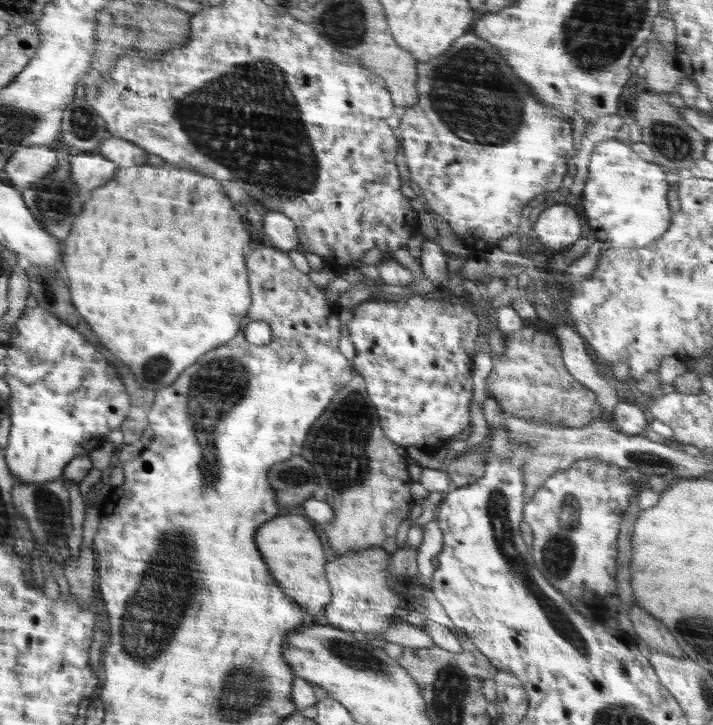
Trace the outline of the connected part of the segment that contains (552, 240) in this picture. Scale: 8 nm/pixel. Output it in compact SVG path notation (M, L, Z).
M549 203L533 224L548 254L570 248L582 236L579 213L566 203Z

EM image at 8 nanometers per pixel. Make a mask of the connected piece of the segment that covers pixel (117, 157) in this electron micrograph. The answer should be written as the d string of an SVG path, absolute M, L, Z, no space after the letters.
M112 136L108 140L102 142L100 154L110 160L110 162L117 164L119 167L140 166L148 163L148 152L142 147L130 142L130 140L120 140L120 137Z

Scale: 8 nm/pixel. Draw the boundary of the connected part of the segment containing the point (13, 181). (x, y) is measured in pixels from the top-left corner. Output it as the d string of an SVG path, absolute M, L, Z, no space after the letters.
M54 145L20 147L12 153L12 158L3 168L8 175L6 182L18 190L24 190L32 182L38 182L54 172L60 156Z

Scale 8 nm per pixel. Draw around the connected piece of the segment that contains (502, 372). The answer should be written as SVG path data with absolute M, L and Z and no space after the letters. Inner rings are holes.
M529 322L526 323L526 326L518 332L504 336L505 352L490 352L493 367L486 378L486 389L490 397L507 415L514 415L528 422L546 424L546 426L580 428L600 419L606 412L597 404L594 391L584 386L581 381L577 381L568 372L558 338L553 336L552 331L539 331L532 324L528 324Z

